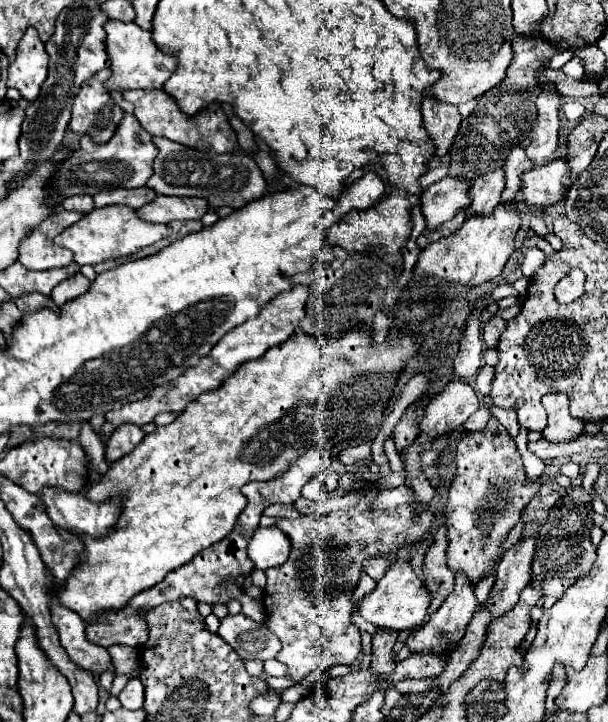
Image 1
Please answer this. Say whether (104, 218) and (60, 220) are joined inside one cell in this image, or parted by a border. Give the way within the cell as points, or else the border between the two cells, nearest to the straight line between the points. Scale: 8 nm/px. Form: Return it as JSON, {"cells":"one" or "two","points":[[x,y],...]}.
{"cells":"two","points":[[74,262],[73,252],[70,249],[59,247],[54,240],[57,238],[57,235],[60,235],[67,227],[74,225],[82,216]]}

